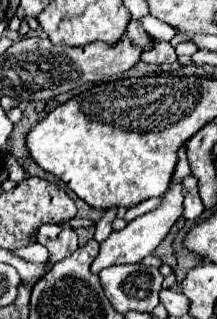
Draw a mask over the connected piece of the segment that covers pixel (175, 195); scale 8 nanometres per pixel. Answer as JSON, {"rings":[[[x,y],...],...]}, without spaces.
{"rings":[[[181,184],[173,186],[171,190],[167,190],[167,194],[163,196],[163,202],[157,210],[143,214],[135,220],[131,220],[123,230],[119,232],[111,232],[109,238],[105,242],[101,242],[99,246],[99,254],[97,258],[91,262],[91,270],[93,274],[99,274],[105,266],[115,266],[115,264],[137,264],[141,262],[145,256],[149,256],[157,244],[167,236],[169,228],[175,224],[175,220],[183,214],[183,192],[181,192]]]}

